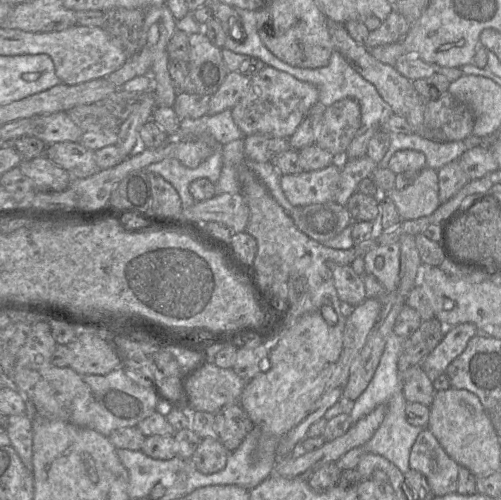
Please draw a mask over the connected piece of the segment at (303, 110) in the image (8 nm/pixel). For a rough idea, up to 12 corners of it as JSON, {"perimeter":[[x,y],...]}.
{"perimeter":[[266,65],[231,109],[244,136],[289,138],[313,84]]}

